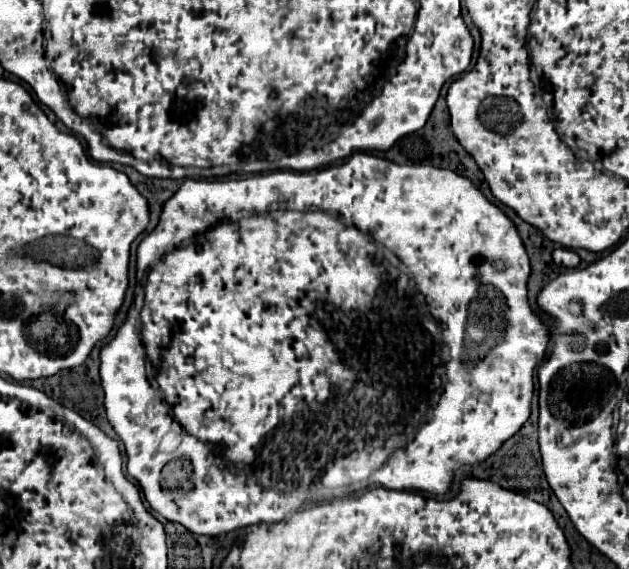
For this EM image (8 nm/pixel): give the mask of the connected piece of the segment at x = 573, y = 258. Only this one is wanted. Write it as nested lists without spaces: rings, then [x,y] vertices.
[[[567,248],[555,250],[553,260],[555,260],[555,264],[565,266],[565,268],[577,268],[577,264],[579,264],[579,256],[573,250],[567,250]]]

